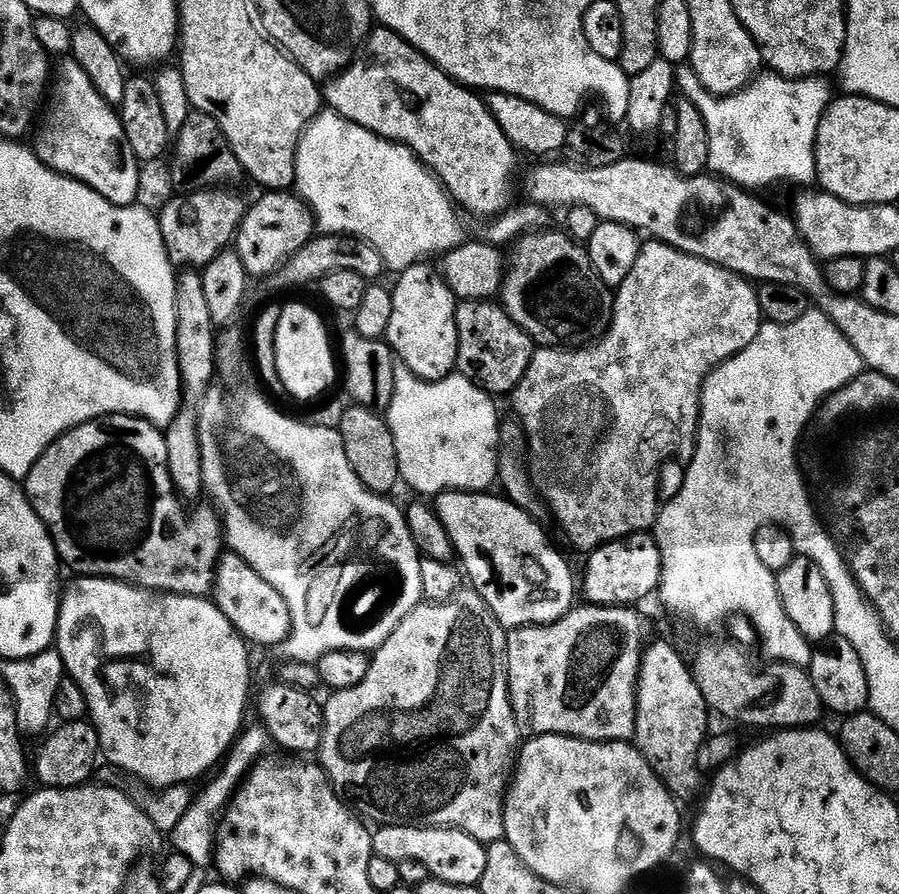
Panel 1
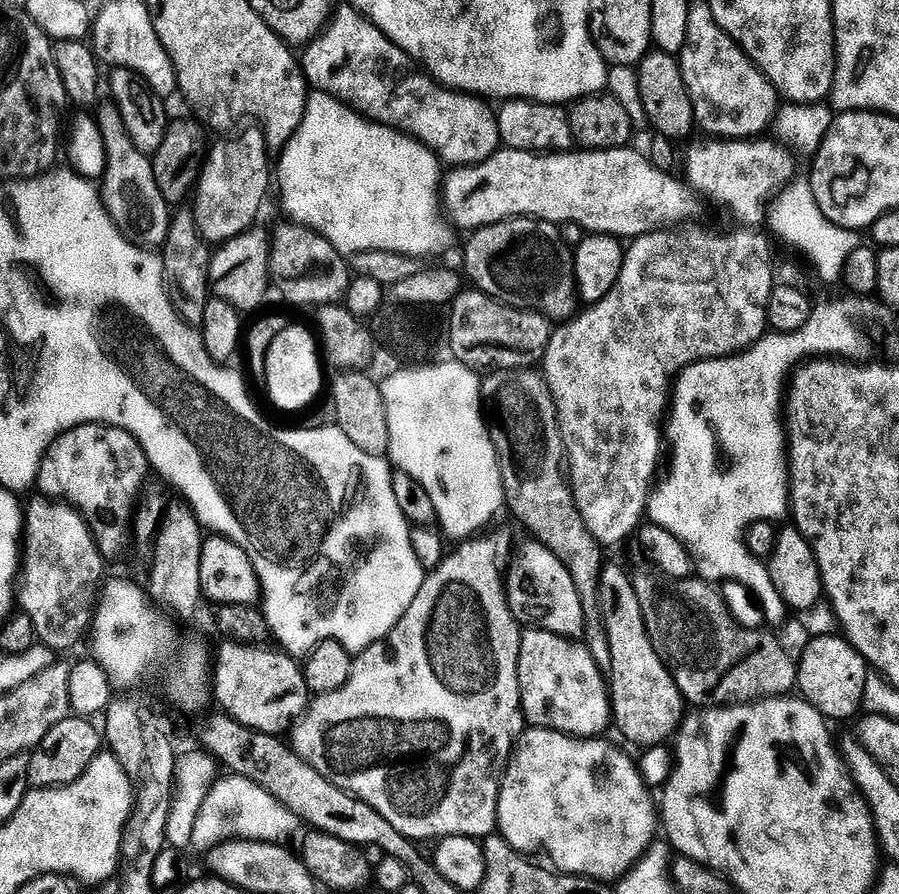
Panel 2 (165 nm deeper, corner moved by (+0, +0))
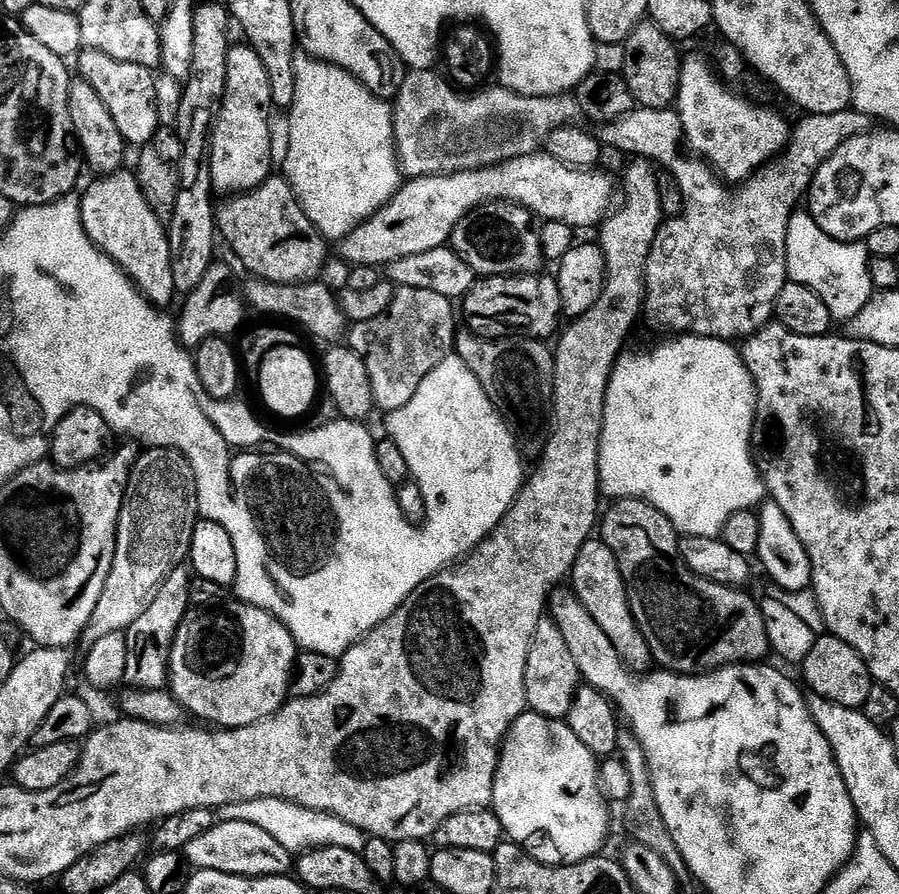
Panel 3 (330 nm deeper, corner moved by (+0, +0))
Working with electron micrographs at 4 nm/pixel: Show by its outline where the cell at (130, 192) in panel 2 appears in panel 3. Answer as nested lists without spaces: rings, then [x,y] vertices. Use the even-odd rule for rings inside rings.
[[[128,170],[96,178],[96,181],[85,190],[84,196],[79,197],[79,201],[82,226],[90,242],[99,252],[105,252],[127,274],[129,280],[140,291],[140,295],[154,306],[164,306],[160,304],[168,304],[172,299],[177,299],[178,293],[174,286],[174,270],[172,269],[172,242],[166,231],[165,221],[161,219],[156,209],[149,206],[148,199],[144,197],[139,179],[133,173],[131,176]]]

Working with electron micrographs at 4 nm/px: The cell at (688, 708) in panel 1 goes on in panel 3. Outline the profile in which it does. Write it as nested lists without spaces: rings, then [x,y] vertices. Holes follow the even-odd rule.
[[[590,538],[580,548],[580,557],[577,558],[576,564],[572,567],[570,573],[570,581],[571,580],[574,595],[580,599],[584,609],[592,615],[594,622],[604,631],[606,638],[610,638],[610,642],[614,642],[614,646],[624,660],[625,665],[627,665],[629,669],[639,670],[638,668],[644,668],[647,664],[650,664],[652,652],[648,648],[648,639],[641,634],[640,628],[636,625],[636,620],[632,617],[632,603],[628,601],[628,589],[624,586],[624,575],[621,574],[614,554],[604,544],[603,539]]]

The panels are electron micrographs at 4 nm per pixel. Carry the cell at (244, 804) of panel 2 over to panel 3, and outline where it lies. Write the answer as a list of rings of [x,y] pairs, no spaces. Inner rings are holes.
[[[262,798],[261,800],[251,800],[245,804],[233,804],[230,808],[230,816],[233,820],[241,820],[258,826],[258,830],[270,834],[270,838],[274,838],[274,842],[278,842],[292,854],[300,854],[313,848],[341,848],[356,852],[359,844],[365,843],[366,840],[364,833],[354,826],[342,822],[342,818],[331,816],[325,812],[306,810],[297,804],[289,804],[287,800]]]

